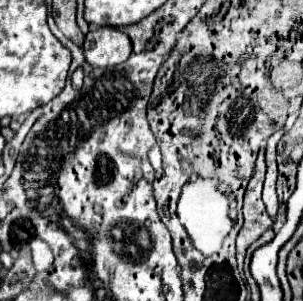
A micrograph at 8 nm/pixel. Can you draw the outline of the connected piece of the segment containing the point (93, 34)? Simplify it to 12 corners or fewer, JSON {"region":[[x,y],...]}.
{"region":[[90,28],[82,50],[90,66],[126,62],[132,42],[118,28]]}

